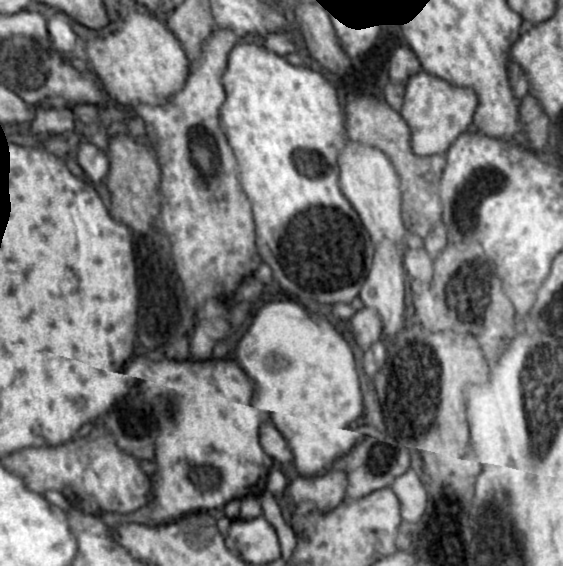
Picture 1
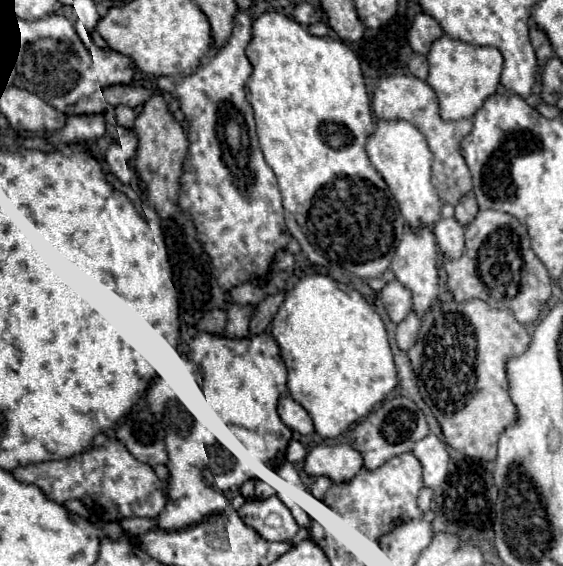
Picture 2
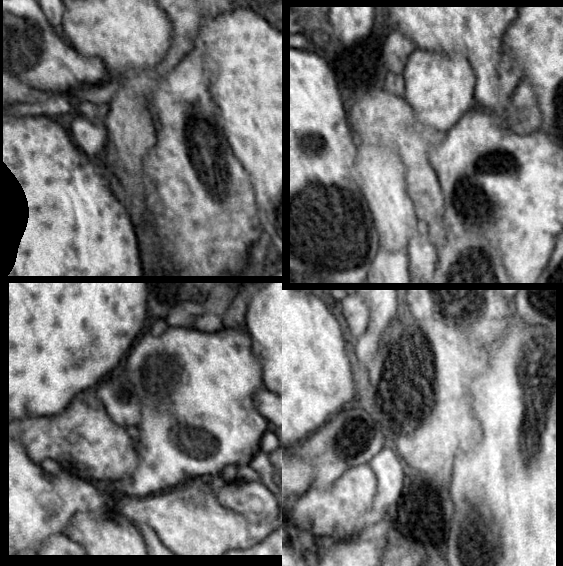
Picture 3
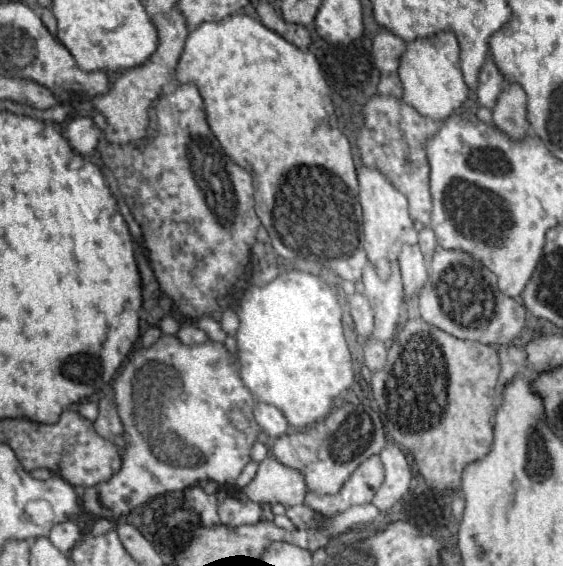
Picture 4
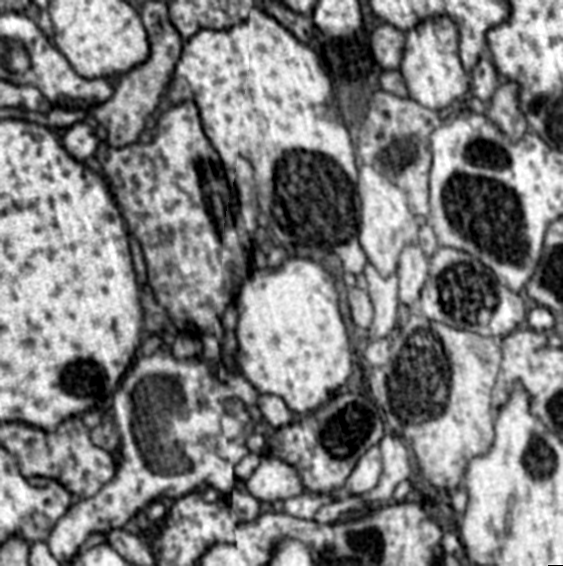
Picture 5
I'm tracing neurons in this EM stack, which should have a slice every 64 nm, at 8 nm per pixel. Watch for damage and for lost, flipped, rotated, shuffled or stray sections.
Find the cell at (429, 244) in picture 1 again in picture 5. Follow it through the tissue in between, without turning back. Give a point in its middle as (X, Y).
(428, 244)

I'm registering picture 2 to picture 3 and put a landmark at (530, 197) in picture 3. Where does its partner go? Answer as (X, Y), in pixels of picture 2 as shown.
(558, 180)

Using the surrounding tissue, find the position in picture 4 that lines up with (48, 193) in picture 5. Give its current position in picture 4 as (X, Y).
(48, 183)

